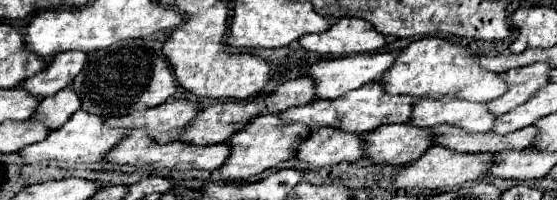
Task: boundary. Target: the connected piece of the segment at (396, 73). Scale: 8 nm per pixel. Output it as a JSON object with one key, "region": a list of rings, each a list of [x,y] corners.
{"region":[[[426,37],[402,49],[394,61],[394,67],[382,75],[380,83],[390,95],[414,95],[426,99],[472,99],[476,103],[498,99],[506,91],[502,77],[498,73],[482,69],[470,49],[454,45],[440,37]]]}

